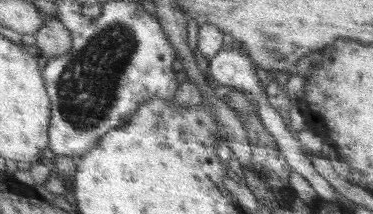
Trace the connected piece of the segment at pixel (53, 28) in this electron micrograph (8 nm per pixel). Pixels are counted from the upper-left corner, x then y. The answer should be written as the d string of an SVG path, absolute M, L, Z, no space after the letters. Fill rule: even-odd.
M46 18L43 30L36 36L36 51L42 51L49 60L68 55L74 38L70 29L63 24L62 20Z

